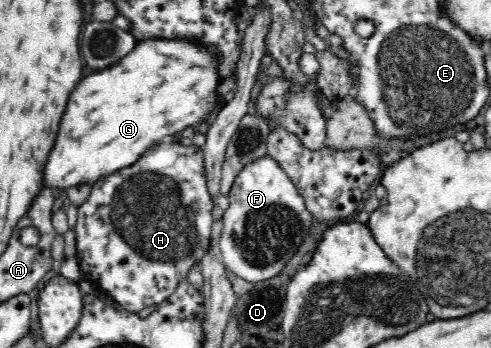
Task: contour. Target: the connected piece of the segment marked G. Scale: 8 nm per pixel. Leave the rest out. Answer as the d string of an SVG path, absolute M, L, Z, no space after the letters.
M154 39L139 42L133 51L119 59L113 67L81 79L67 101L67 111L61 117L55 145L43 167L45 189L57 188L66 192L70 188L94 184L106 175L130 167L150 148L181 132L187 125L198 128L201 121L217 104L215 87L219 85L215 72L217 56L209 48L187 40Z

